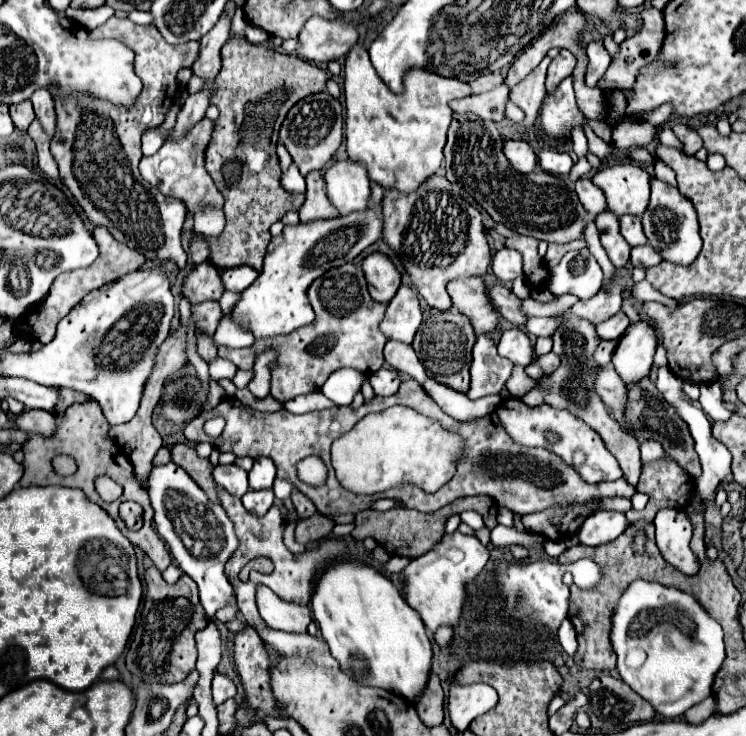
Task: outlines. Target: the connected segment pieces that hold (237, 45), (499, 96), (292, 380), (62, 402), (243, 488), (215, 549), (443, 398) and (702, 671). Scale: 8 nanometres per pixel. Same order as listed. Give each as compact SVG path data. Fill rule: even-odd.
M230 38L224 48L222 48L222 70L214 80L214 92L212 92L212 100L210 104L214 104L220 110L220 116L214 120L214 130L212 130L212 138L210 144L206 148L206 170L212 176L216 188L222 192L224 196L224 214L226 214L226 228L222 232L220 238L204 238L210 244L210 262L218 268L234 268L234 266L252 266L254 270L262 270L262 260L266 254L266 248L272 240L270 236L270 226L274 222L278 222L286 212L294 210L298 212L298 208L304 204L304 196L290 196L282 186L280 186L280 166L278 166L278 156L274 152L276 142L278 142L278 130L282 120L286 118L288 110L302 100L308 94L320 92L326 88L326 72L322 68L318 68L312 62L306 62L298 56L288 56L288 54L280 54L276 50L270 50L262 44L252 44L244 38ZM242 128L250 128L250 142L262 142L268 140L268 154L270 154L270 166L264 172L250 172L248 166L242 164L242 160L238 158L236 150L242 142L248 142L240 136Z
M500 84L498 88L494 88L490 92L456 100L472 100L472 110L466 110L466 112L475 113L477 111L477 114L480 114L480 118L500 122L504 118L508 94L510 94L510 88L506 84Z
M348 262L316 278L308 288L308 298L316 312L316 320L310 326L298 328L294 334L255 340L254 346L250 348L218 348L218 356L230 360L240 370L250 370L254 366L256 356L264 352L266 346L276 348L277 367L271 371L270 395L280 404L298 394L320 392L326 378L338 368L352 366L360 368L366 374L372 374L374 370L380 370L384 366L382 350L386 344L386 336L378 330L378 324L384 318L386 304L374 302L370 298L366 280L360 276L354 264Z
M60 388L58 390L58 396L60 396L60 400L56 402L56 408L52 408L52 414L56 418L62 418L64 412L66 412L66 408L72 406L74 402L90 402L92 400L88 394L80 394L80 392L68 390L68 388Z
M216 466L214 468L214 480L218 486L222 486L228 494L242 498L248 492L248 474L246 470L238 466Z
M174 462L154 466L148 480L148 494L154 508L154 524L160 538L168 544L176 564L198 584L200 602L212 618L218 608L234 596L232 584L224 574L224 564L236 550L236 534L222 506L208 500L202 488Z
M430 378L424 382L424 390L428 392L428 396L432 396L432 400L436 400L436 404L440 404L440 408L448 416L452 416L458 422L478 420L478 418L494 412L502 402L502 398L498 394L470 400L466 394L452 392L452 388L444 388L444 384L436 384L436 380L430 380Z
M636 580L622 594L618 606L614 608L610 640L612 640L614 652L618 654L620 678L638 696L650 702L652 708L664 718L678 718L694 704L708 698L712 694L714 676L726 658L720 624L716 624L716 620L712 620L704 612L704 608L696 604L692 596L688 596L686 592L678 592L676 588L668 588L646 580Z

